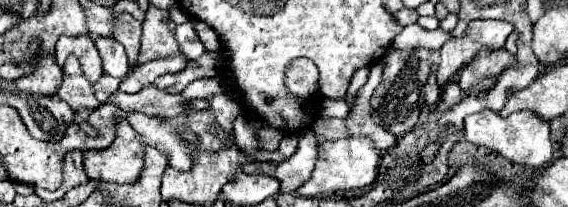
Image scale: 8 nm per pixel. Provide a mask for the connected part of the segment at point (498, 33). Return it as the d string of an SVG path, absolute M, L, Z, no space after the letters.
M472 20L466 36L448 40L440 50L440 66L436 72L440 88L444 88L468 62L472 62L480 50L504 48L504 42L512 30L514 26L504 20Z

